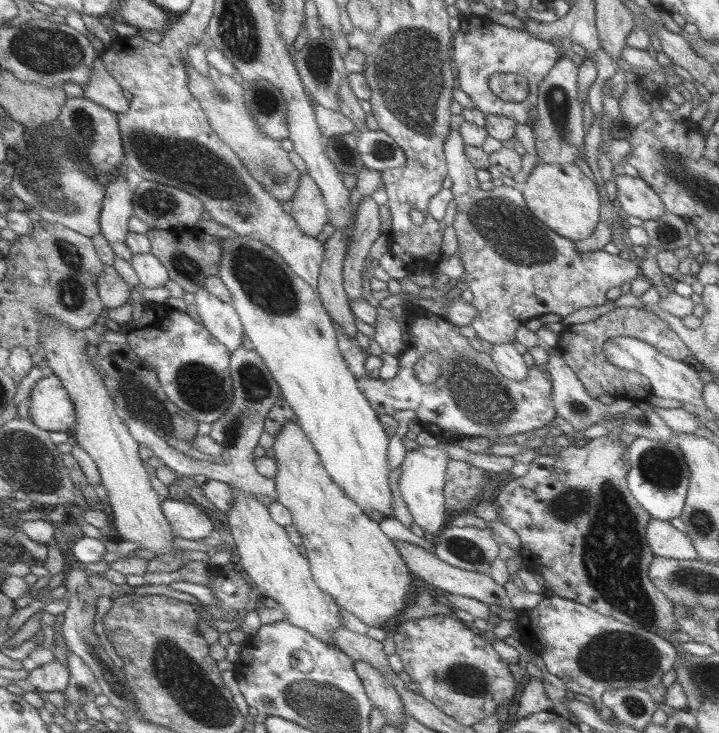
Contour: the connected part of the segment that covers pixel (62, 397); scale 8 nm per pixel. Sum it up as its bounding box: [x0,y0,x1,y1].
[31,373,78,432]

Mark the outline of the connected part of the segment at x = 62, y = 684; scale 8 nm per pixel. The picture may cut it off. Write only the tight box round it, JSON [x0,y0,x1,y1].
[15,661,71,693]

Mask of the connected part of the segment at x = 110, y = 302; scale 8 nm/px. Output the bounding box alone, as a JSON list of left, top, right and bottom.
[99,265,133,309]

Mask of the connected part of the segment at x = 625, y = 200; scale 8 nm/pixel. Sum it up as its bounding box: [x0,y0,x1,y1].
[616,174,666,221]

